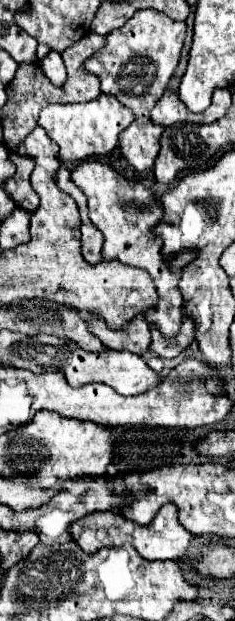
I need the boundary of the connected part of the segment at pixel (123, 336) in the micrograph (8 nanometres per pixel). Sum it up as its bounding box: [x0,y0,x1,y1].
[85,314,151,356]

